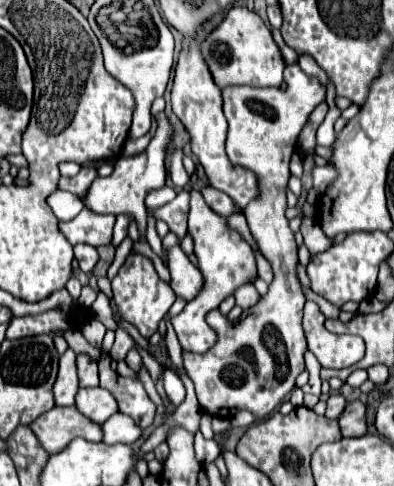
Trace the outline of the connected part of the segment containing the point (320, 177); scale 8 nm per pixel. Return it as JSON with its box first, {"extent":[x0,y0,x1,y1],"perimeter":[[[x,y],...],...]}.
{"extent":[312,165,336,191],"perimeter":[[[324,165],[324,167],[314,167],[312,169],[312,179],[314,179],[314,189],[316,191],[326,191],[326,187],[334,181],[334,177],[336,177],[336,171],[334,171],[334,167],[330,167],[330,165]]]}

